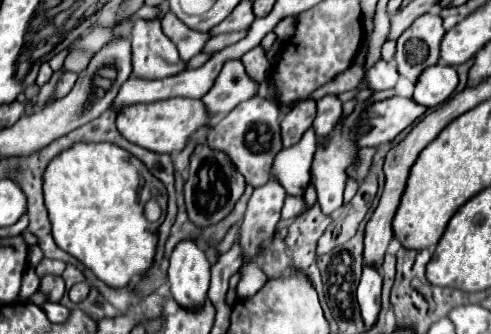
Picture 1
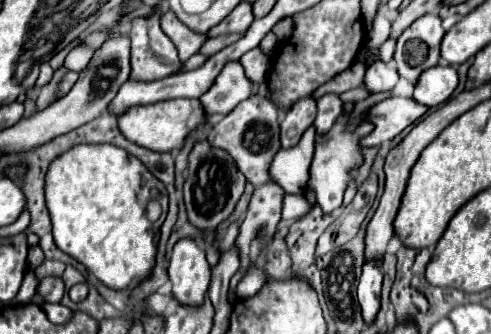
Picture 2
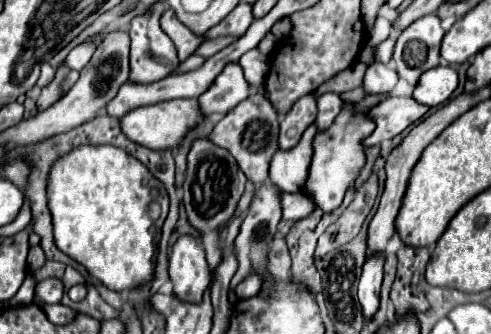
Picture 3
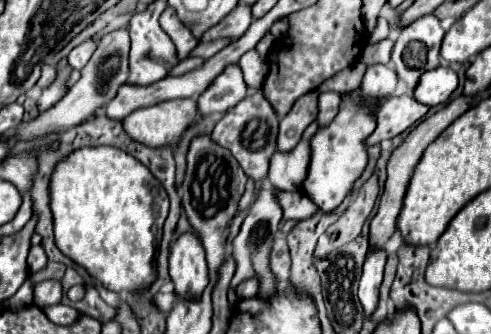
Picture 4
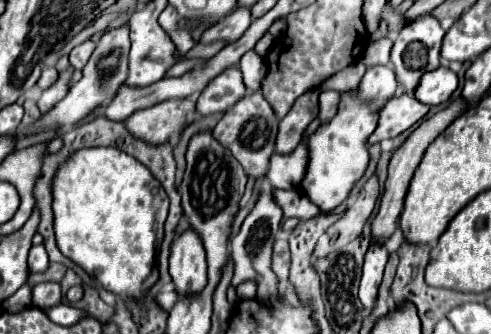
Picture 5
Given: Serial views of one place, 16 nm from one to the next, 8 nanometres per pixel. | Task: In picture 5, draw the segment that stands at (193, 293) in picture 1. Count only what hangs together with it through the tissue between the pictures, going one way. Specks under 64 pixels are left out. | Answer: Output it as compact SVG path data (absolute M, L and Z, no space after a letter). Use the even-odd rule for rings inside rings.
M184 230L170 252L170 276L180 296L200 292L206 284L206 250L196 230Z

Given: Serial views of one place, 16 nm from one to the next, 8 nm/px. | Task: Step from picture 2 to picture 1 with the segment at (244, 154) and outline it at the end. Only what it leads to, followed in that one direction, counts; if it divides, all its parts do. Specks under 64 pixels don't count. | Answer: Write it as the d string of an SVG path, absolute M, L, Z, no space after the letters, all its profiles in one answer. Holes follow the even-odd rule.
M258 94L250 100L236 106L228 116L224 116L208 134L208 144L216 150L224 150L236 168L244 174L246 182L254 188L266 184L270 180L270 166L274 156L282 150L280 144L280 120L278 120L278 106Z

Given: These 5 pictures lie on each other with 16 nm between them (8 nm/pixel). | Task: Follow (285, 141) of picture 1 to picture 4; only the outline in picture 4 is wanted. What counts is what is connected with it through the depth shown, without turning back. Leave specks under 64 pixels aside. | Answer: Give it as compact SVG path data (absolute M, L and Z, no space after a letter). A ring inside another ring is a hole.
M318 90L300 96L292 110L280 120L280 132L276 140L278 152L290 152L300 142L306 126L318 116Z

